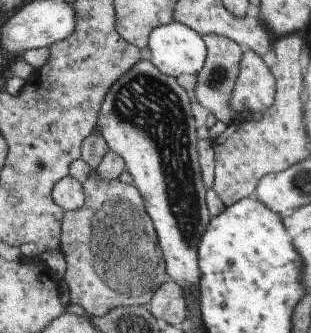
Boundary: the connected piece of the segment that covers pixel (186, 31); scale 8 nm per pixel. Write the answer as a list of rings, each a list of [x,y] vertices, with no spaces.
[[[174,20],[159,26],[148,43],[151,61],[171,77],[197,75],[206,65],[206,38],[187,24]]]

